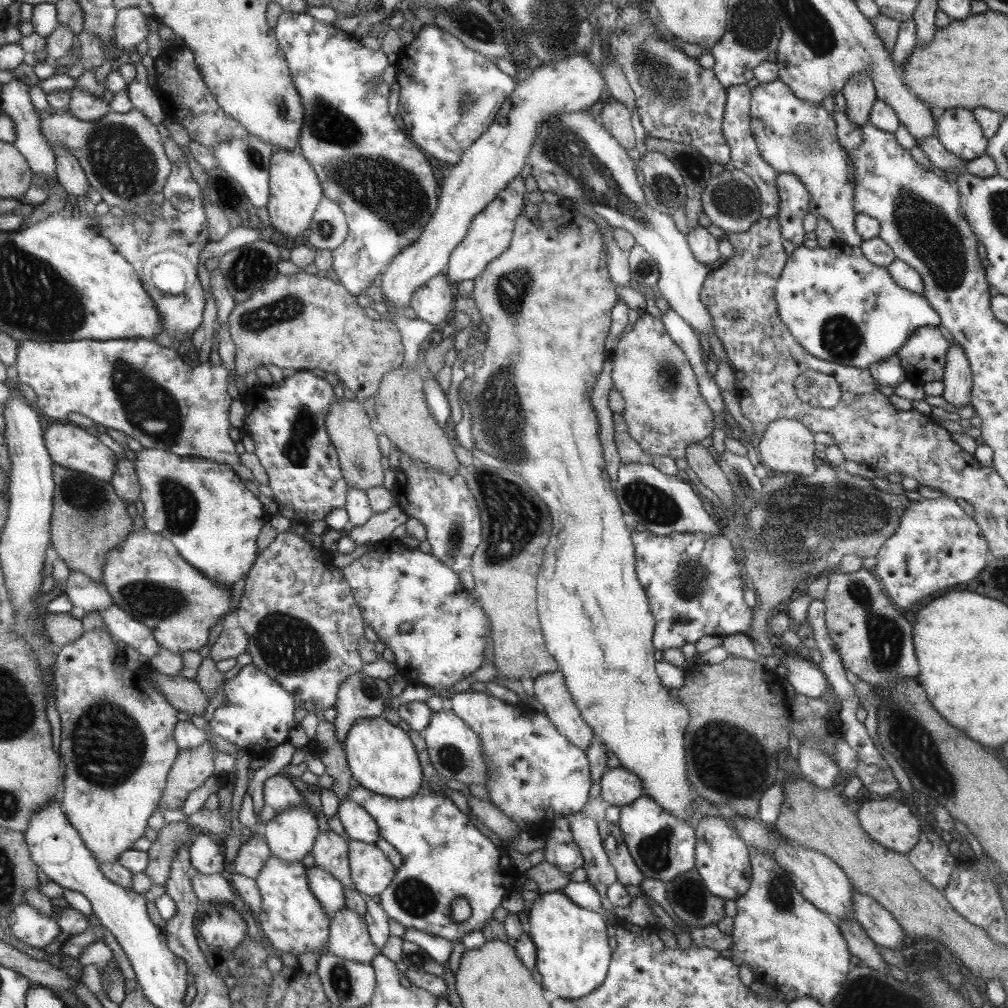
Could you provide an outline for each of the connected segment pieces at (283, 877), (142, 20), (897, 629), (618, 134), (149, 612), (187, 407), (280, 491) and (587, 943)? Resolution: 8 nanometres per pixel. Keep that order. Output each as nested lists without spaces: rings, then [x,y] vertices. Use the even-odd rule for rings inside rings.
[[[271,854],[255,880],[262,897],[262,908],[256,918],[278,955],[290,952],[298,958],[306,951],[327,950],[331,919],[310,889],[308,870],[302,862],[288,863]]]
[[[139,5],[122,8],[116,25],[116,32],[118,32],[116,40],[122,48],[122,53],[128,54],[130,50],[134,50],[136,44],[146,40],[149,31],[148,16],[142,13]]]
[[[862,567],[850,574],[832,572],[824,596],[826,627],[844,668],[872,686],[890,686],[918,676],[918,658],[912,644],[912,624],[882,592],[882,584]]]
[[[615,99],[605,101],[604,109],[600,114],[603,128],[613,134],[613,137],[629,152],[636,155],[636,140],[634,140],[634,128],[630,122],[630,110]]]
[[[148,529],[132,530],[122,545],[110,551],[103,583],[115,602],[134,620],[144,624],[154,635],[160,647],[172,654],[182,655],[206,647],[210,630],[231,610],[231,587],[218,585],[203,576],[190,564],[169,538]]]
[[[146,337],[128,339],[128,340],[74,340],[74,342],[38,342],[38,340],[26,340],[26,342],[20,341],[20,358],[18,358],[17,370],[19,372],[18,381],[25,385],[29,385],[37,393],[36,408],[47,414],[49,417],[55,418],[61,422],[68,422],[68,418],[74,414],[74,412],[80,412],[90,418],[94,419],[98,424],[102,424],[108,429],[115,428],[120,429],[126,436],[135,438],[143,448],[160,448],[166,450],[166,452],[177,453],[178,456],[196,456],[202,457],[208,460],[218,461],[218,464],[228,464],[234,468],[234,472],[238,473],[242,479],[251,482],[253,480],[253,472],[246,468],[246,465],[242,464],[240,460],[240,454],[236,452],[234,448],[234,440],[228,436],[228,430],[230,430],[230,422],[228,422],[228,408],[232,404],[232,398],[228,396],[226,388],[228,388],[228,370],[223,366],[216,366],[209,360],[200,365],[188,366],[178,354],[176,350],[172,350],[172,347],[165,347],[158,345],[152,339],[146,339]]]
[[[303,370],[286,377],[276,388],[260,384],[246,389],[244,393],[246,412],[243,431],[255,442],[255,455],[266,470],[267,485],[272,489],[279,513],[294,524],[304,525],[322,520],[330,511],[345,507],[348,502],[349,483],[341,470],[338,452],[330,441],[325,424],[328,408],[337,398],[334,387],[312,371]]]
[[[560,890],[540,894],[536,900],[528,904],[527,912],[530,923],[528,935],[532,937],[537,950],[536,966],[548,993],[553,997],[570,1000],[588,996],[590,992],[596,991],[605,982],[606,972],[609,972],[608,964],[613,960],[602,914],[594,912],[593,909],[582,908]]]

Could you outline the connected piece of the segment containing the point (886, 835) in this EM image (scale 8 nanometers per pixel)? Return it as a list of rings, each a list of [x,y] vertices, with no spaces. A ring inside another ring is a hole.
[[[872,800],[862,804],[858,810],[858,816],[862,818],[858,820],[878,843],[895,853],[908,854],[923,832],[922,825],[910,807],[894,800]]]

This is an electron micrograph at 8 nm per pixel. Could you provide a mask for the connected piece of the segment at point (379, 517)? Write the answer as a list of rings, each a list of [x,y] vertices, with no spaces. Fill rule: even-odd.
[[[395,504],[382,514],[374,513],[360,526],[349,527],[345,535],[352,538],[357,545],[384,542],[385,539],[392,538],[394,528],[404,524],[408,519],[406,512]]]

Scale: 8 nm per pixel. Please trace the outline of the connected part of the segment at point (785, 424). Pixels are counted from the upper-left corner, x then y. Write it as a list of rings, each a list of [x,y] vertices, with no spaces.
[[[778,419],[769,424],[756,447],[761,462],[772,473],[792,473],[793,475],[810,476],[814,474],[814,433],[801,421]]]

